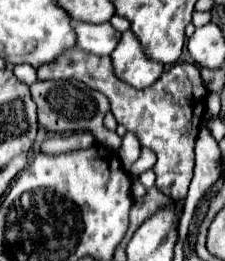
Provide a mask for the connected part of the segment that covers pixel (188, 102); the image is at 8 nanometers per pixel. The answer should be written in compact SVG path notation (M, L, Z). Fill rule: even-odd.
M72 46L64 50L54 62L40 66L36 72L38 72L38 80L78 78L86 82L90 88L102 92L110 100L110 106L114 108L112 112L118 124L122 124L128 132L136 134L142 146L156 152L158 162L154 164L154 174L156 174L158 190L174 200L186 198L186 192L192 180L192 168L194 168L194 140L200 130L200 122L206 110L204 102L208 96L208 90L194 64L186 64L186 62L172 64L158 78L158 86L136 90L134 86L126 84L114 74L110 56L94 56ZM196 98L198 98L198 112L194 118Z

